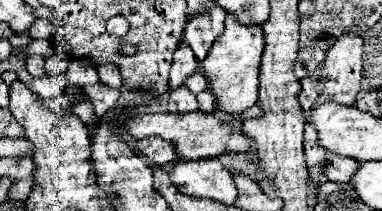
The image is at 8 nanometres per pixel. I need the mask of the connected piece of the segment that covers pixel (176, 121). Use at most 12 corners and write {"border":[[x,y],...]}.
{"border":[[208,113],[128,121],[134,139],[158,135],[180,159],[250,151],[250,139]]}

